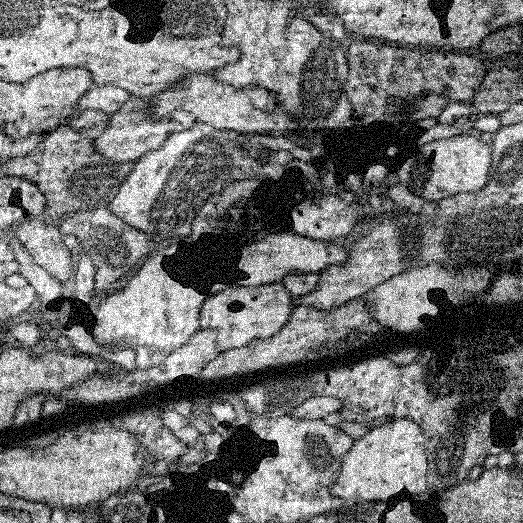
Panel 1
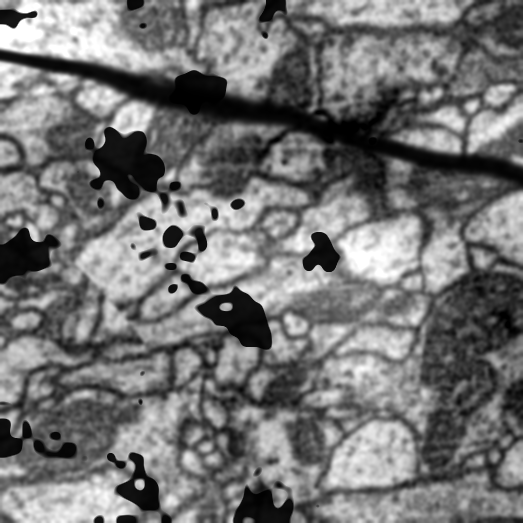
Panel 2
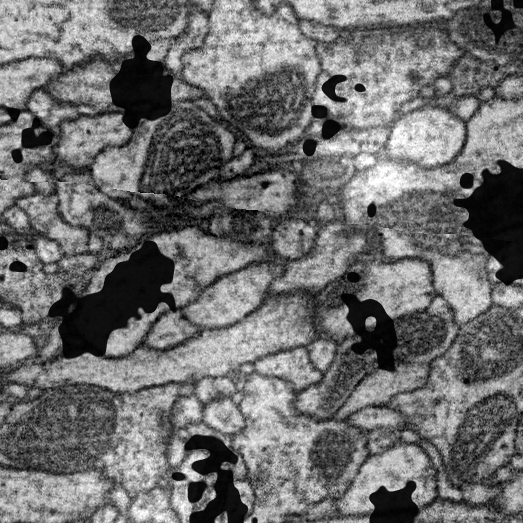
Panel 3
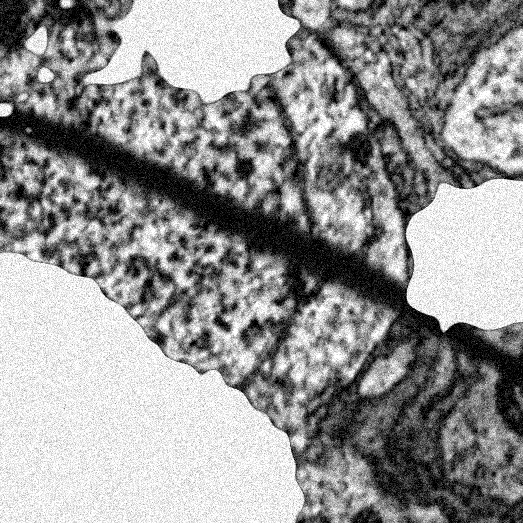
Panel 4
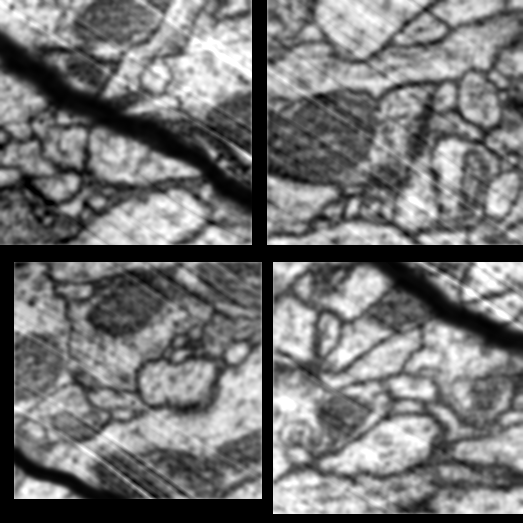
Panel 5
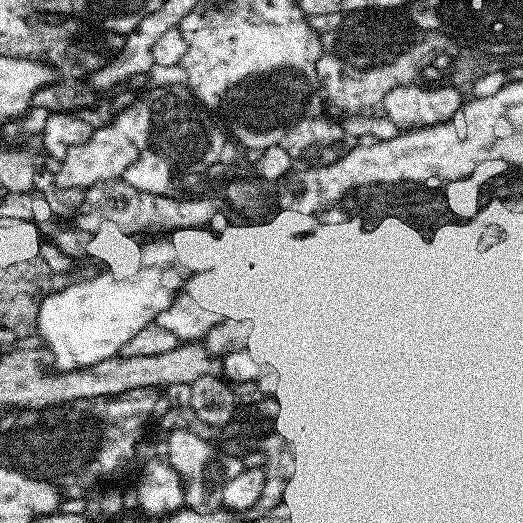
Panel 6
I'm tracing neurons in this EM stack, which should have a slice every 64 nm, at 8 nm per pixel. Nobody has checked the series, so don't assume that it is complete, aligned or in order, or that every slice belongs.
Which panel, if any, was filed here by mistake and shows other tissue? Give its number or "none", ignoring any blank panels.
4

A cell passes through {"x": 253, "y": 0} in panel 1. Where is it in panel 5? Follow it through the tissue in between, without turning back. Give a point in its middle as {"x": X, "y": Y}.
{"x": 241, "y": 79}

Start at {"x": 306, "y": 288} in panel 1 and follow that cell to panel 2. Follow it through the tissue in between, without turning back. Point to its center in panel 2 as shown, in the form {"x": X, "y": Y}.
{"x": 277, "y": 223}

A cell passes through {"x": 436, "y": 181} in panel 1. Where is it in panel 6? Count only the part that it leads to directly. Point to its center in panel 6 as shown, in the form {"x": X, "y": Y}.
{"x": 413, "y": 107}

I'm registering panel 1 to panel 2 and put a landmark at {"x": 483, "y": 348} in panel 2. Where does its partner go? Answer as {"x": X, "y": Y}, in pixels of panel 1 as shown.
{"x": 487, "y": 349}

